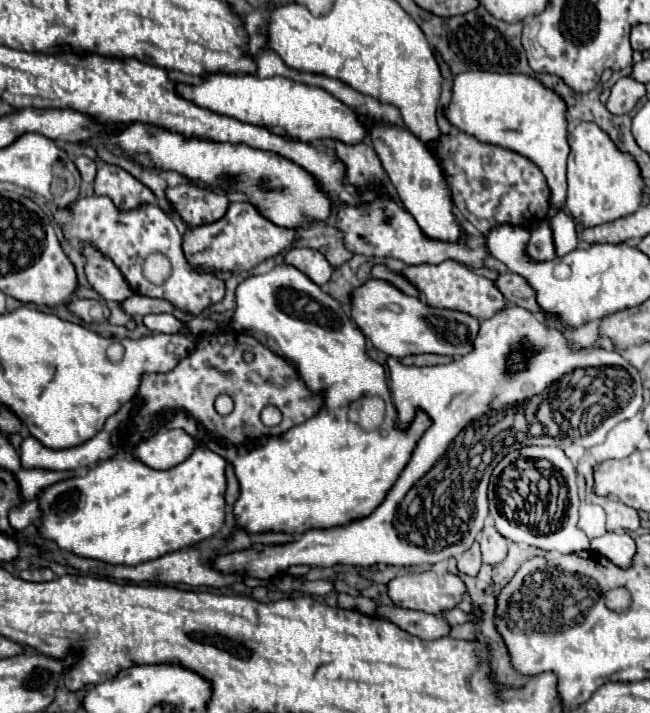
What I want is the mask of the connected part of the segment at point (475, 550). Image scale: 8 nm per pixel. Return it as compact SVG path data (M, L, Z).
M474 543L464 555L458 557L458 571L464 575L474 577L480 571L480 565L482 565L482 557L480 557L478 543Z

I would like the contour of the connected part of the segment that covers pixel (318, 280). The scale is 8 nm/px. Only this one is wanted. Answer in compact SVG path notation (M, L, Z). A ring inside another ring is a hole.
M292 247L284 253L284 263L300 269L304 275L308 275L316 285L328 283L332 275L332 267L326 261L326 257L320 251L304 249L304 247Z

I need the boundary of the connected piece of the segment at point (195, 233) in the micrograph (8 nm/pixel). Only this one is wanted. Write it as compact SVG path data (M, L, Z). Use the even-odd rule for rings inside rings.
M230 203L228 213L210 225L192 227L184 233L184 255L190 265L200 271L230 271L248 273L258 263L276 257L288 249L298 239L298 231L288 231L288 227L276 227L268 223L252 203Z

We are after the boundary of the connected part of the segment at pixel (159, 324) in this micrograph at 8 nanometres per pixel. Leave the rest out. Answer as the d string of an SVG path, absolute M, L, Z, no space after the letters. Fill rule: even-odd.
M156 313L156 323L144 323L144 325L154 333L166 333L166 335L180 333L182 329L186 329L184 323L180 323L180 319L168 313Z

